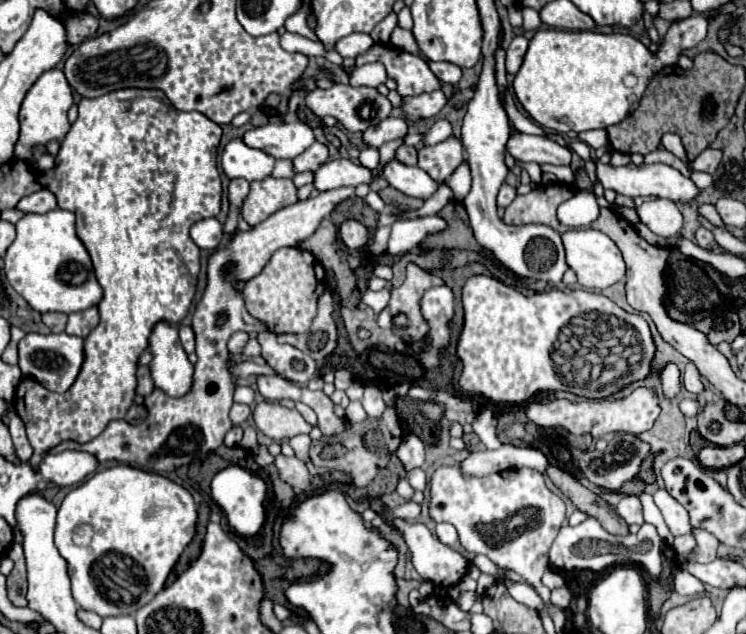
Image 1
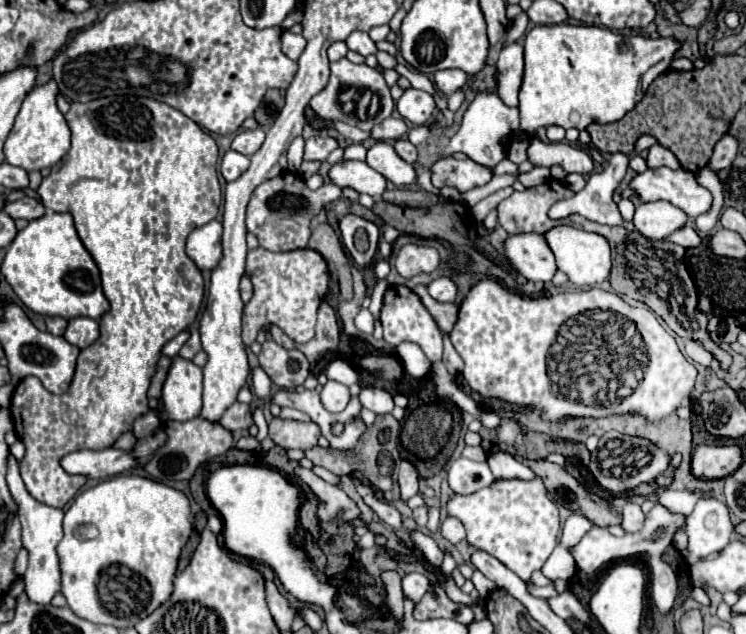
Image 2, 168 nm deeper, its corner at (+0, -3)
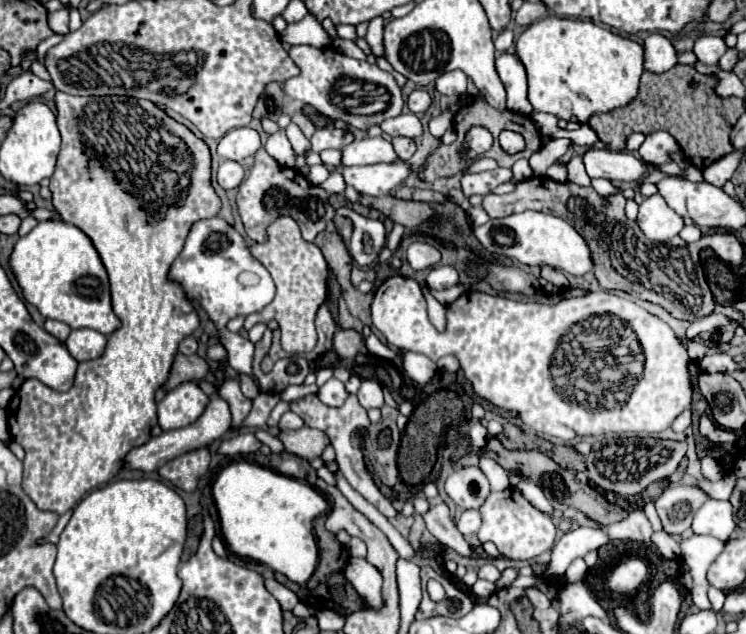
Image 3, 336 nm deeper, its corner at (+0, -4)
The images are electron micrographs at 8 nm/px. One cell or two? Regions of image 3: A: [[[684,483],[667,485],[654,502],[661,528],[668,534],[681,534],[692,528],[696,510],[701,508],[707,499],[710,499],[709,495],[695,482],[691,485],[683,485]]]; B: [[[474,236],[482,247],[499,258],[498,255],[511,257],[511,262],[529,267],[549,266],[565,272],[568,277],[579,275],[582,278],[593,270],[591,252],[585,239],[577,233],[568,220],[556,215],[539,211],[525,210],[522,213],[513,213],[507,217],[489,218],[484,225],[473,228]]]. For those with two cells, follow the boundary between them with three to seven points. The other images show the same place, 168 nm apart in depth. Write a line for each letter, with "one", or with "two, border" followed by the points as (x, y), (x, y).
A: one
B: one

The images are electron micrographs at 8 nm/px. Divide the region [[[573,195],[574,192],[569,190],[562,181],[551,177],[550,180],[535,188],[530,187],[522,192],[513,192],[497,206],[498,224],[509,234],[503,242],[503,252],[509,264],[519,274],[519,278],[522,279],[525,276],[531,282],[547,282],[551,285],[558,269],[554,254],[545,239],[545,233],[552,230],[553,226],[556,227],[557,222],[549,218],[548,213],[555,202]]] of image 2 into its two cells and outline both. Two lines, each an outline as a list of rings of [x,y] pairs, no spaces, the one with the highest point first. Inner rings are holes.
[[[551,177],[547,182],[543,182],[535,188],[527,188],[522,192],[515,191],[506,200],[500,202],[496,210],[498,211],[498,224],[503,227],[509,235],[519,233],[534,232],[545,235],[546,231],[552,230],[553,226],[557,226],[555,220],[549,218],[549,209],[552,208],[555,202],[562,199],[573,197],[574,192],[569,190],[560,180]]]
[[[534,232],[508,235],[503,242],[503,252],[519,278],[551,285],[558,272],[556,260],[545,235]]]

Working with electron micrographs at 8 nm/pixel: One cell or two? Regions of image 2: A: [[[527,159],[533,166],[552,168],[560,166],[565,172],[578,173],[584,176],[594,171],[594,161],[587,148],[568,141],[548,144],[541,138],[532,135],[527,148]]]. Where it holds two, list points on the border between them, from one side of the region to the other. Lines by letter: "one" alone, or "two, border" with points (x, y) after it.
A: one

